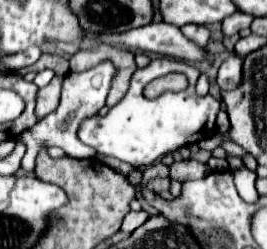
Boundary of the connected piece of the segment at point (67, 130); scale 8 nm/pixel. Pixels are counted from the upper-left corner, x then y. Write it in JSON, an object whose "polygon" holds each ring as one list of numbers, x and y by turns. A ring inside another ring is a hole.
{"polygon":[[102,62,86,72,68,72,62,82,62,98,54,112,50,112,46,118,38,120,32,128,28,128,24,134,20,134,16,140,20,140,26,146,26,154,22,158,22,170,34,172,34,158,38,148,44,146,58,146,62,148,70,158,92,158,96,154,94,148,82,144,78,140,78,126,84,118,98,114,98,110,106,104,106,96,110,92,112,80,116,76,116,66,112,62]]}

